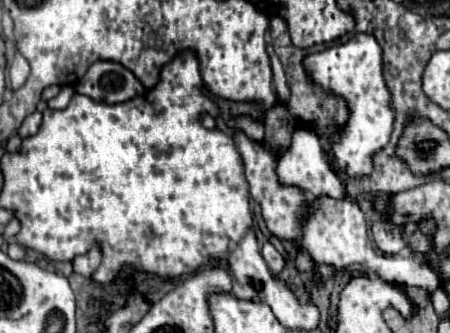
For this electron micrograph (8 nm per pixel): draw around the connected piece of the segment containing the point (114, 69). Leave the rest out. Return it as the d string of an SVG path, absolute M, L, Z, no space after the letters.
M99 60L79 80L79 94L85 94L95 102L119 104L145 94L145 88L125 66Z

